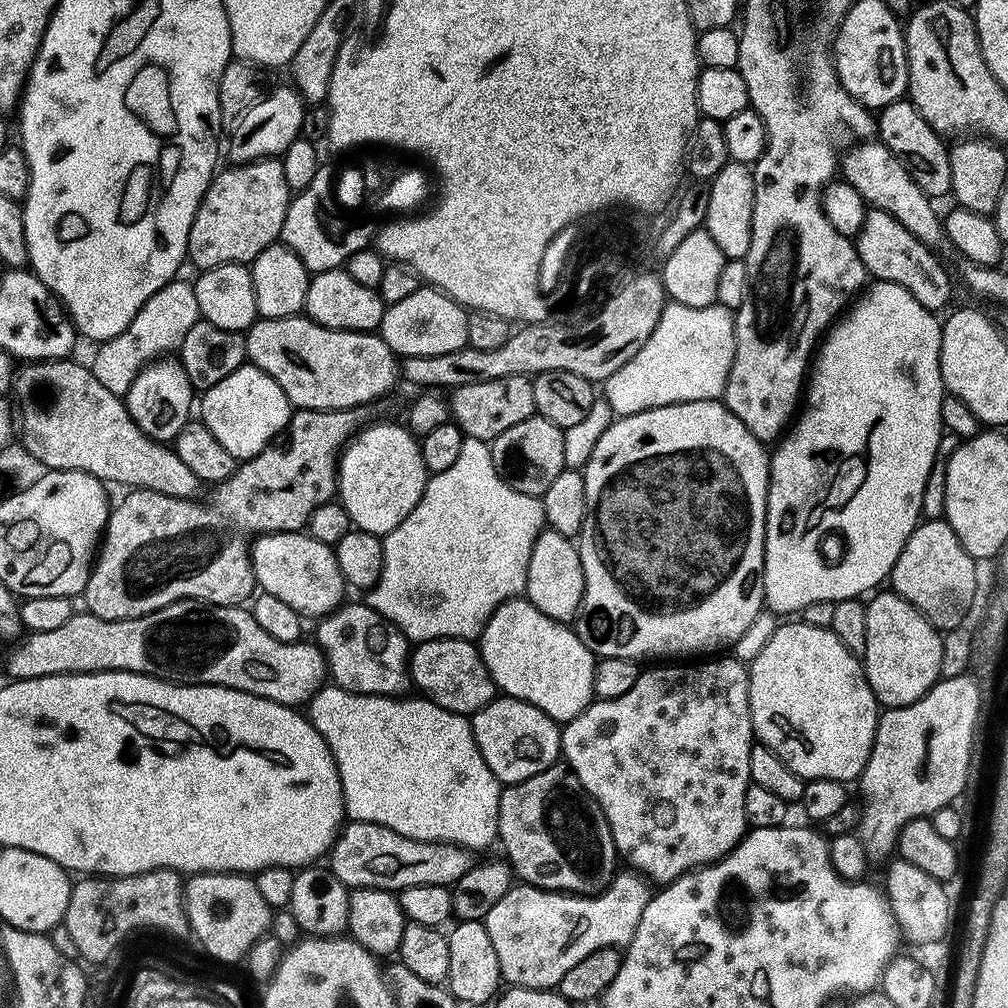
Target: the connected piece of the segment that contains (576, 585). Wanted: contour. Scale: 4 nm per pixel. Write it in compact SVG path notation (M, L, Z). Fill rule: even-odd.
M545 527L530 550L530 570L526 570L526 586L523 595L542 614L552 620L568 622L575 617L584 593L584 575L580 549L569 537L558 534L554 529Z

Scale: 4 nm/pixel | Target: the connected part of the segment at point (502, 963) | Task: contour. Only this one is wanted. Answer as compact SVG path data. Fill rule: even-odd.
M635 870L617 871L612 881L609 882L608 887L603 888L601 892L597 892L594 896L578 896L571 892L551 892L545 888L536 888L532 884L517 883L492 907L490 914L486 914L483 918L486 934L490 934L490 943L494 946L494 954L498 958L498 970L500 971L501 981L513 988L556 990L559 983L562 982L563 975L568 970L573 969L582 959L589 957L590 954L594 954L595 951L602 950L603 948L617 948L620 950L627 946L634 938L634 930L638 930L638 921L642 919L642 910L646 910L646 902L652 895L654 895L654 892L650 887L649 881Z

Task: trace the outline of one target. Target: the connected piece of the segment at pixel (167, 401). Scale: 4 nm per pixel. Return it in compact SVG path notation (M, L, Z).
M161 358L147 364L134 378L130 390L126 393L126 403L130 418L151 440L161 442L175 441L176 436L190 422L188 416L194 412L194 389L179 359Z

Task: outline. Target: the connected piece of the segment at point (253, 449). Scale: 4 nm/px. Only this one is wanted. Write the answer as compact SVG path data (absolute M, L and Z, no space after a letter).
M249 362L241 364L240 368L234 370L228 377L222 378L213 388L205 391L202 398L204 401L201 404L199 401L198 412L204 415L201 416L203 424L208 427L210 434L214 434L214 438L218 438L218 442L222 442L222 446L226 446L226 450L230 450L230 454L234 454L240 462L249 460L254 454L261 452L271 440L276 439L280 431L288 425L288 420L294 411L282 386L269 374Z

